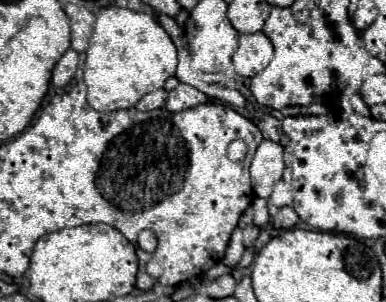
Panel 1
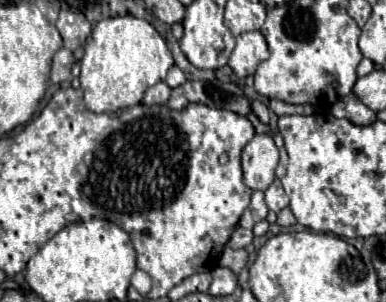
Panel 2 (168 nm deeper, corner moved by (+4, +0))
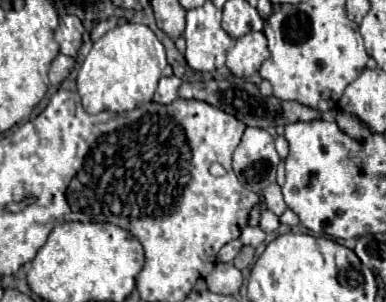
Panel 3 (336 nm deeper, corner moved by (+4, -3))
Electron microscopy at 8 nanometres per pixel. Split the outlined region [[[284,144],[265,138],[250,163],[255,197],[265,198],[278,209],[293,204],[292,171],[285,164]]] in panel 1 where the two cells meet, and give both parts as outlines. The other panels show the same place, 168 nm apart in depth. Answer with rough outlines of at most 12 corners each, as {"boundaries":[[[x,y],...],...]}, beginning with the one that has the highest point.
{"boundaries":[[[267,138],[249,169],[255,197],[269,198],[286,167],[284,144]],[[283,170],[267,202],[278,209],[293,204],[292,171]]]}

